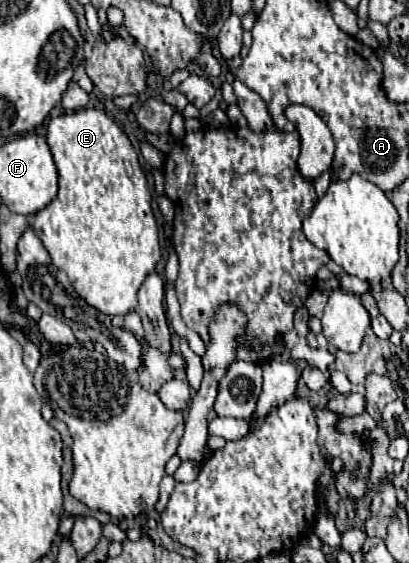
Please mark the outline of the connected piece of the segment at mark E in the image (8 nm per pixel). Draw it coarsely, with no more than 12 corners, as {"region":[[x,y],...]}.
{"region":[[98,109],[52,117],[32,217],[88,305],[136,311],[162,259],[152,193]]}

